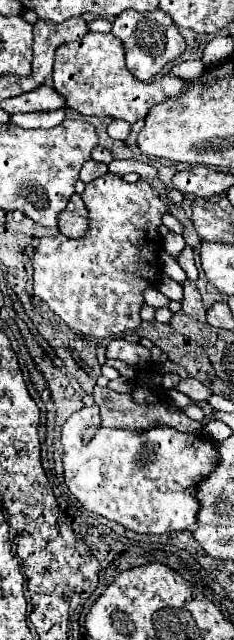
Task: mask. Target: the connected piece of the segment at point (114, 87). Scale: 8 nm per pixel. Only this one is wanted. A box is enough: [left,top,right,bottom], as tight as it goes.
[53,33,185,123]

